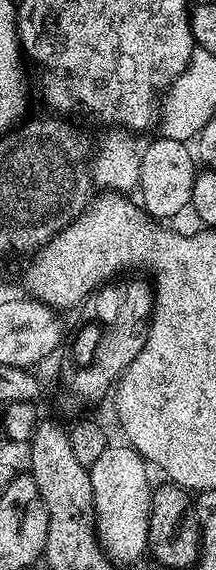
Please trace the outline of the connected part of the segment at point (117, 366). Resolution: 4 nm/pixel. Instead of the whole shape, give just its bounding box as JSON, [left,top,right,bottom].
[59,276,154,410]

